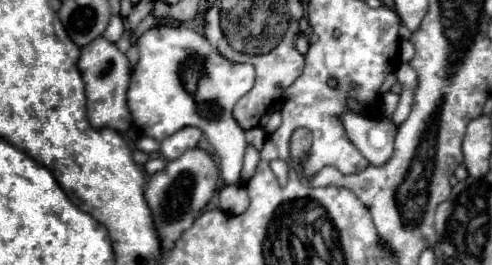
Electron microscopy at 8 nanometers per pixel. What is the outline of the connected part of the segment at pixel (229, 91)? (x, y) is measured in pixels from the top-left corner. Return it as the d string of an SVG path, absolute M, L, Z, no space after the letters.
M160 24L150 28L138 38L138 50L140 60L128 88L128 108L134 128L158 142L186 126L200 128L220 158L224 184L240 184L246 140L244 130L232 116L232 108L252 90L256 78L254 66L224 58L204 34L184 24Z

